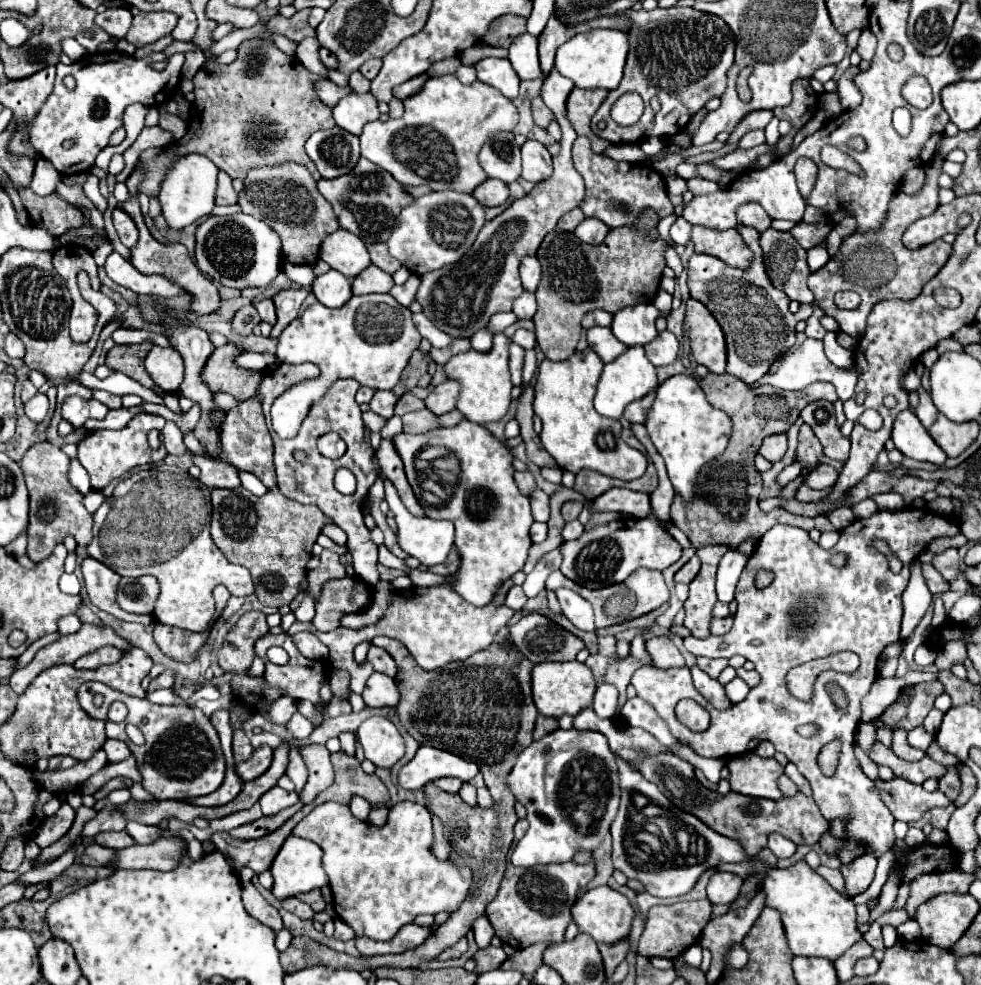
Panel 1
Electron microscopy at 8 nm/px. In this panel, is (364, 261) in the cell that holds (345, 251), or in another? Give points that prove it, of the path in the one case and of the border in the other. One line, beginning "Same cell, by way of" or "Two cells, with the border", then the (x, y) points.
Same cell, by way of (354, 258)

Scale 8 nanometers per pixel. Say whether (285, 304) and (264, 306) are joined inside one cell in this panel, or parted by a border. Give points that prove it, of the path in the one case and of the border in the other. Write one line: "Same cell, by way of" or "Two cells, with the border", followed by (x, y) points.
Two cells, with the border (272, 299), (277, 313), (277, 321), (276, 324), (273, 326)

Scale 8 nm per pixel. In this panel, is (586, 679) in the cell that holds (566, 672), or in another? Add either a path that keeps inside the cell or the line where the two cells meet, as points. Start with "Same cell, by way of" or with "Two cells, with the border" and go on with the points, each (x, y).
Same cell, by way of (576, 670)

